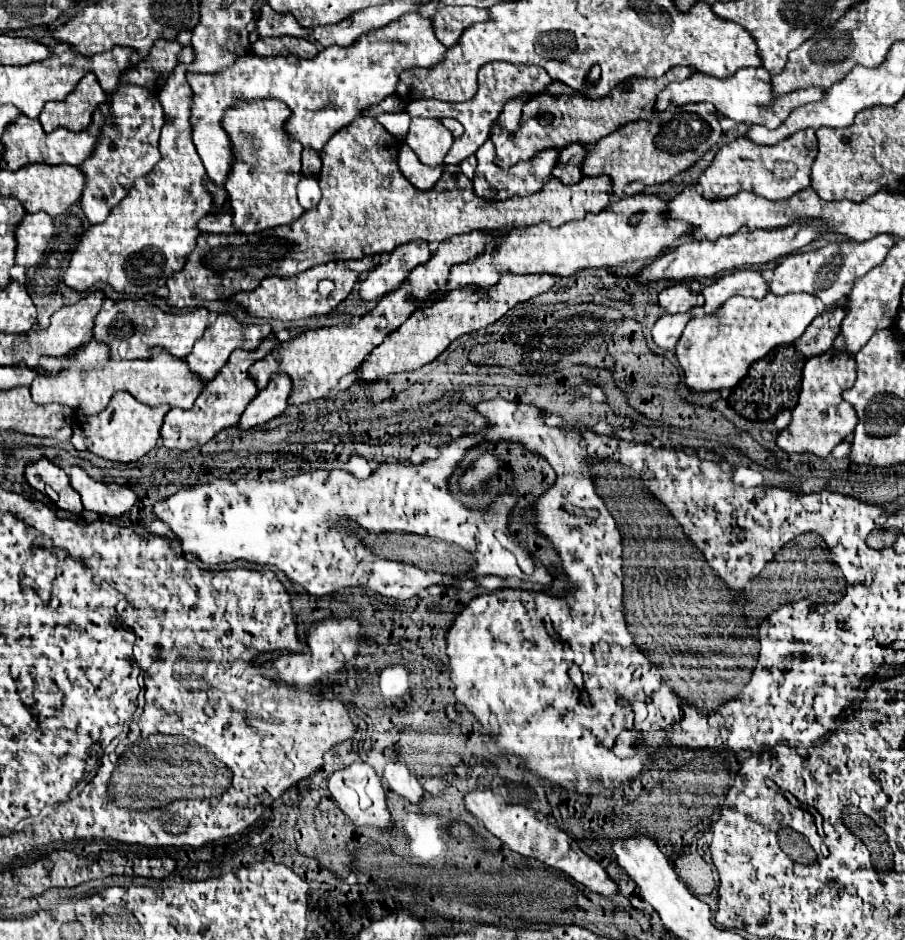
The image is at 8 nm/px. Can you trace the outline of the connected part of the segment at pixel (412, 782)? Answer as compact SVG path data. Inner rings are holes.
M388 763L384 769L384 779L388 783L388 787L396 793L400 793L402 797L406 797L410 803L420 803L422 797L422 789L418 779L408 771L408 767L404 763Z

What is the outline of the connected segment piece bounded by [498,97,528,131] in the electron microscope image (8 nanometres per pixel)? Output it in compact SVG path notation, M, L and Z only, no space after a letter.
M518 97L518 99L512 99L504 105L504 111L502 115L498 117L498 123L508 129L508 131L516 131L520 127L520 111L522 111L522 105L528 101L528 97Z

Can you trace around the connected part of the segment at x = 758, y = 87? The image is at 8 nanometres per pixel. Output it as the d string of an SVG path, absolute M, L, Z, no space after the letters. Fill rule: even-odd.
M756 67L756 69L740 69L736 71L736 75L730 75L728 79L714 79L712 75L704 75L700 71L696 71L694 75L690 75L688 79L684 79L682 83L674 81L670 83L656 99L654 111L666 111L668 107L680 107L686 103L698 103L698 101L708 101L716 107L718 113L722 113L724 117L736 121L736 123L746 123L746 125L764 125L768 129L776 129L780 127L780 123L784 123L784 119L800 105L818 101L824 97L824 89L818 87L808 87L808 89L800 89L800 91L792 91L786 93L782 97L774 97L772 95L772 87L770 87L770 73L764 67Z

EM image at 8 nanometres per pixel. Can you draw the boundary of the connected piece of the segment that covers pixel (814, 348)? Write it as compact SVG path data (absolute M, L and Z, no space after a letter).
M836 307L824 315L818 315L810 327L804 331L800 339L796 339L794 347L804 355L804 357L816 357L832 347L832 341L840 333L840 323L844 319L846 311L842 307Z

